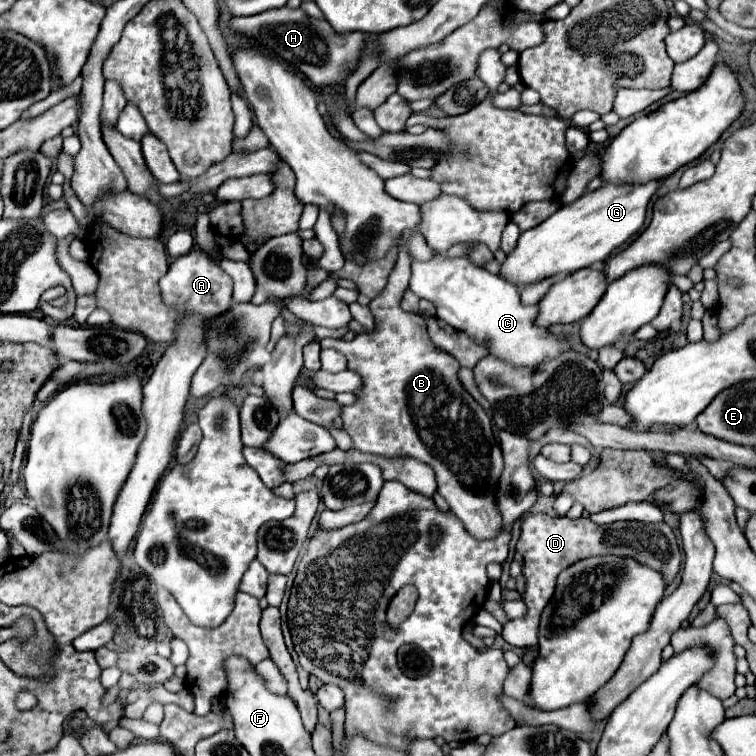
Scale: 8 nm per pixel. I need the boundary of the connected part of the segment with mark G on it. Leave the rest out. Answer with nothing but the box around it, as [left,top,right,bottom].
[499,182,659,286]

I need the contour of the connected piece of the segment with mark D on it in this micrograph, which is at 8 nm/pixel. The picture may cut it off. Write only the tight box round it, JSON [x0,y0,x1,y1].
[501,514,681,648]

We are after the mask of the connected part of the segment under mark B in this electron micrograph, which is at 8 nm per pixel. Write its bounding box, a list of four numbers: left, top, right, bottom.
[319,232,503,538]

